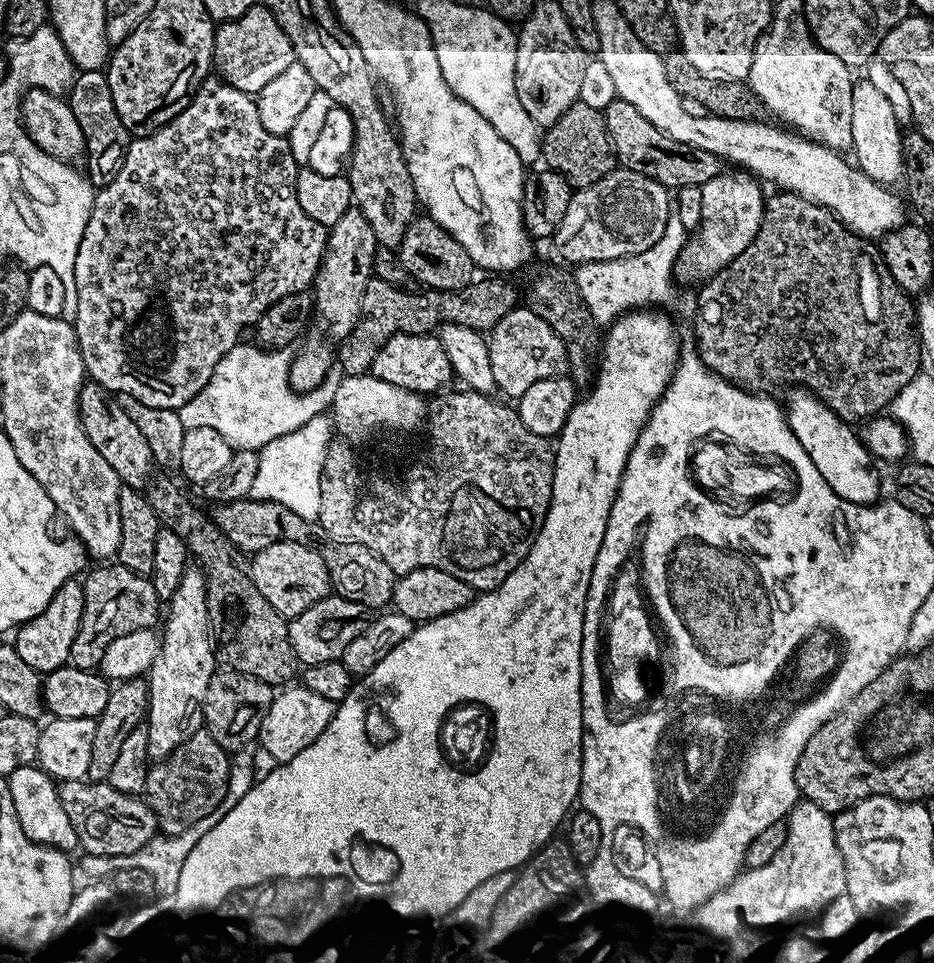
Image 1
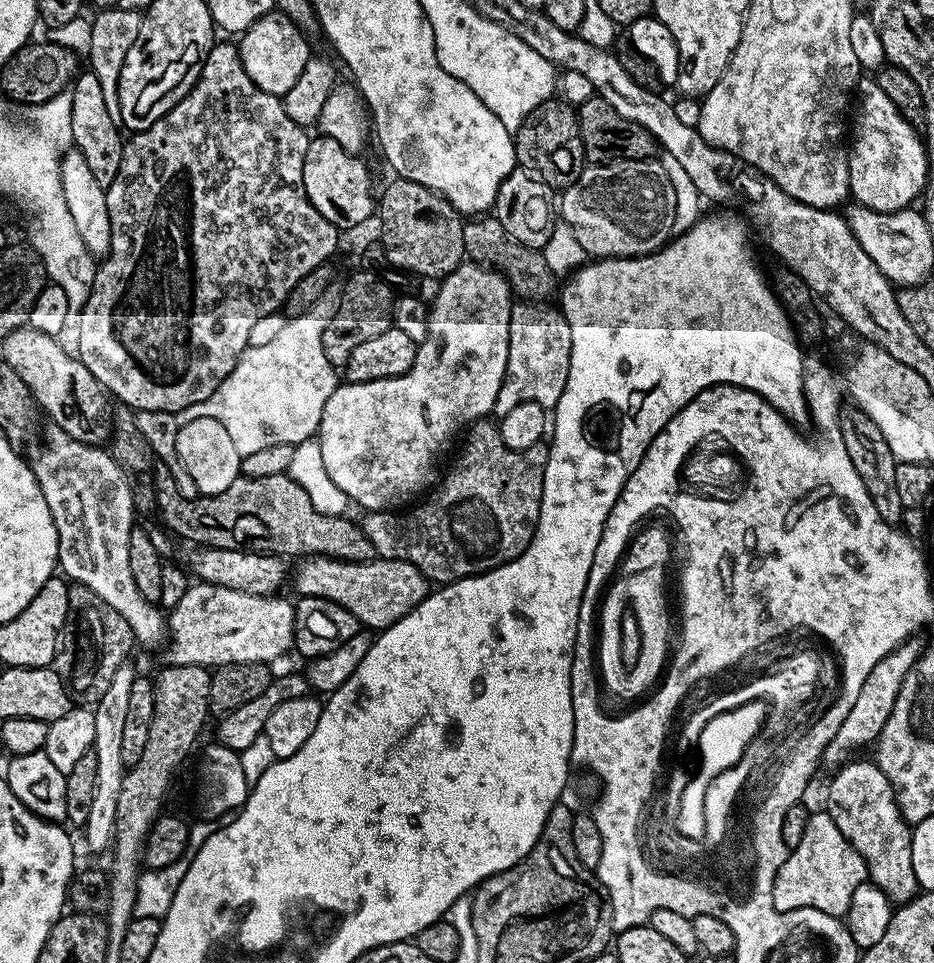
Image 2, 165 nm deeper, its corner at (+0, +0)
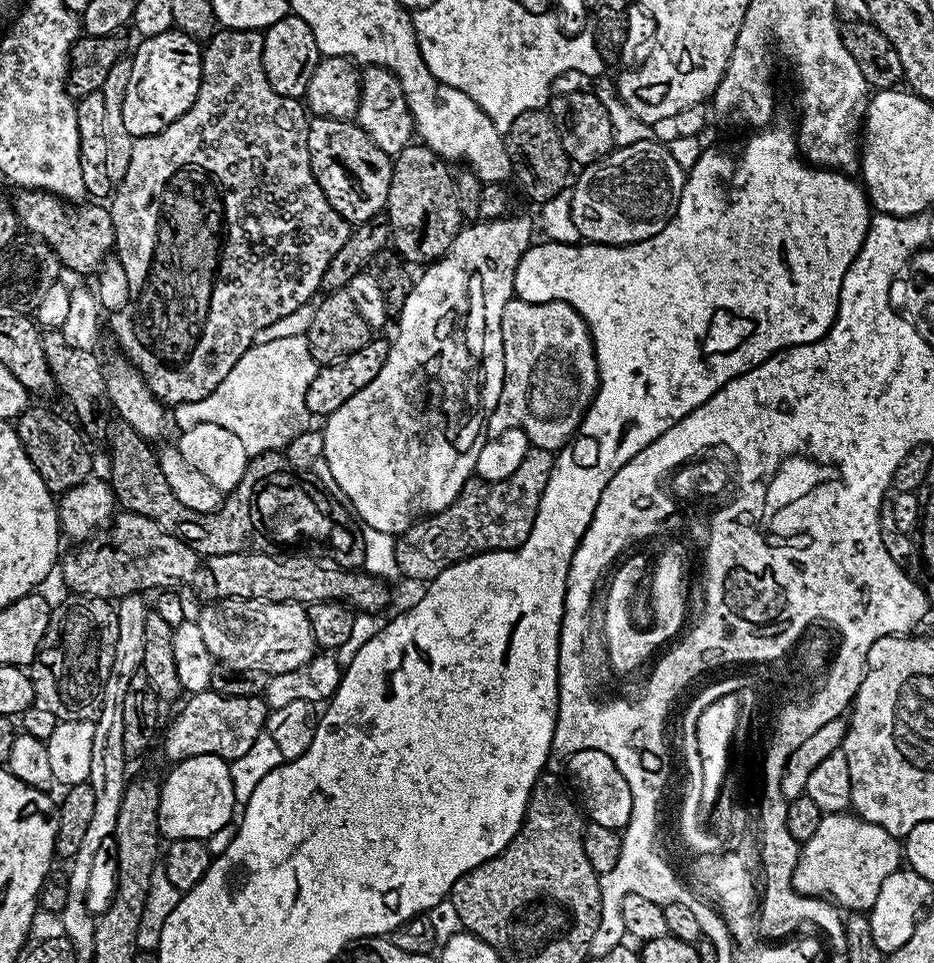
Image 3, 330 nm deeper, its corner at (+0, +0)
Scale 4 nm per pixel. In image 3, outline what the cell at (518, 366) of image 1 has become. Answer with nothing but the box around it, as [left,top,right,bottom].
[487,298,600,452]

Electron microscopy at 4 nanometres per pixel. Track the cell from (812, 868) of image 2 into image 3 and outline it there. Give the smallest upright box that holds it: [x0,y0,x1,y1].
[792,812,902,914]

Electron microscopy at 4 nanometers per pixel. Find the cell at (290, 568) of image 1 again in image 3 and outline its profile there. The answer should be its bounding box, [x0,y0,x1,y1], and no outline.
[62,511,202,602]

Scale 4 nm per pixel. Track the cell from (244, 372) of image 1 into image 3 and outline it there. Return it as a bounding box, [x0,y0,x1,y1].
[175,303,318,458]

